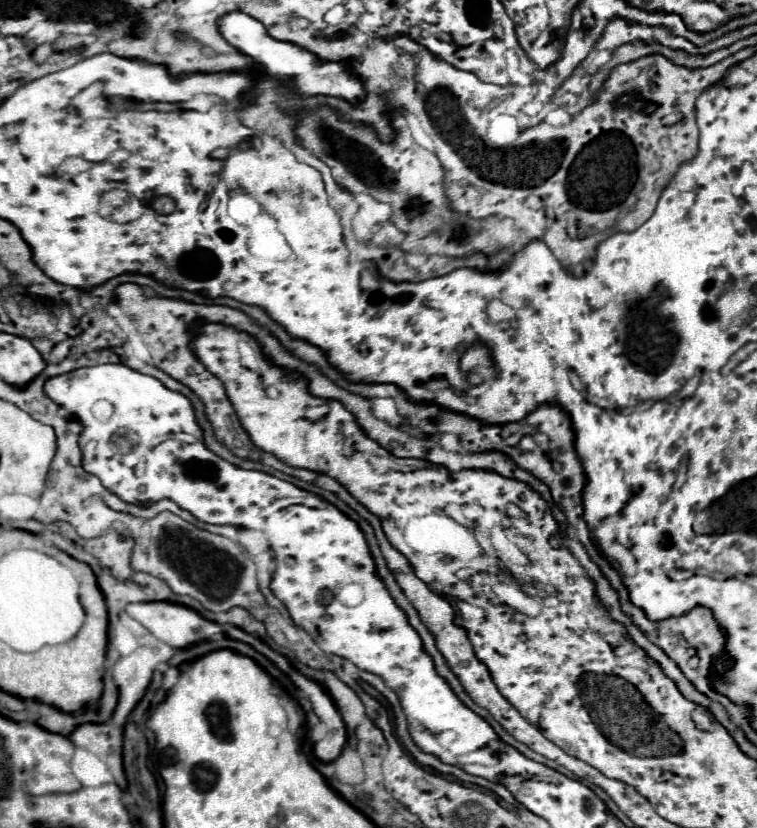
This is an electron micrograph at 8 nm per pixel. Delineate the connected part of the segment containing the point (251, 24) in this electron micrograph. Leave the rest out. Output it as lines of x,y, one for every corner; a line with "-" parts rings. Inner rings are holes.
231,11
227,13
221,21
219,21
219,31
223,33
223,37
237,47
241,53
247,53
249,57
253,57
259,65
265,67
265,71
273,77
285,79
285,77
293,77
297,91
301,95
333,95
333,97
343,97
347,101
359,101
363,99
363,85
361,81
351,75
351,71
345,67
345,63
327,63
327,61
319,61
313,53
307,53
305,49
293,45
293,43
283,43
283,41
275,41
273,37
267,35
265,27
255,21
253,17
245,15
243,11

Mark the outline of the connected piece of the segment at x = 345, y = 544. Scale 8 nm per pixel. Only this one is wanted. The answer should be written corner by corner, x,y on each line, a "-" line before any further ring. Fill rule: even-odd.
127,365
81,367
73,369
71,373
51,377
45,381
45,395
67,409
83,425
79,435
83,469
99,477
103,487
121,497
125,503
151,505
161,499
171,499
181,509
187,509
197,521
263,531
271,541
273,553
277,555
277,567
269,587
273,595
287,607
293,623
303,627
327,655
345,657
359,669
379,675
387,687
397,694
407,719
407,729
411,731
411,739
415,739
415,745
421,751
439,755
443,763
455,765
457,757
497,741
491,725
467,709
455,697
445,679
435,673
433,659
423,651
419,635
409,625
405,613
395,605
383,581
377,577
361,529
337,507
329,503
325,507
307,507
303,505
303,495
307,495
307,491
297,489
293,483
261,471
245,471
219,459
203,445
201,429
195,423
189,399
167,389
159,379
133,371
-
175,433
191,435
193,441
179,441
175,439

